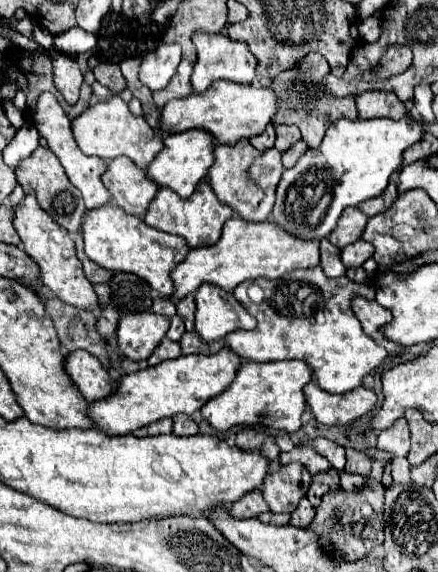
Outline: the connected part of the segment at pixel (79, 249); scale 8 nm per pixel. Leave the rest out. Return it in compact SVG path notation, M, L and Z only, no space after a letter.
M76 232L72 238L74 238L74 242L76 242L76 254L78 254L78 258L82 260L82 266L84 266L84 274L86 274L86 278L88 278L92 284L106 284L106 282L110 282L112 272L100 268L98 264L94 264L94 262L84 254L82 232Z

